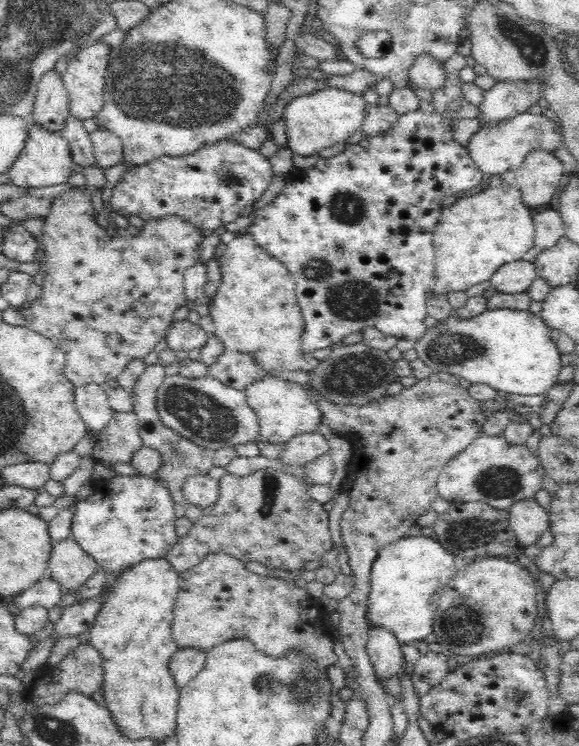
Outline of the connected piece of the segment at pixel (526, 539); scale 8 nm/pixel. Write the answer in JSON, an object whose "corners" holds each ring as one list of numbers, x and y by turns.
{"corners":[[524,498,509,509,509,525,521,550,536,544,549,528,549,514,535,500]]}

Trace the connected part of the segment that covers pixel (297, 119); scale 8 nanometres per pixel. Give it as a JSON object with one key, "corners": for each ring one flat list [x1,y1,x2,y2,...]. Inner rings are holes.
{"corners":[[324,87,292,99,283,110,287,126,287,147,296,154,310,156,348,140,354,132,361,130,366,106,367,102,361,94,334,87]]}

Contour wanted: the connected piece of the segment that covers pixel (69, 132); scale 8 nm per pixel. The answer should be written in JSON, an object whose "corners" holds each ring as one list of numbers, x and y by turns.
{"corners":[[70,115,64,123,66,126,61,134,70,145,72,160,78,166,97,166,91,135,84,128,83,121]]}

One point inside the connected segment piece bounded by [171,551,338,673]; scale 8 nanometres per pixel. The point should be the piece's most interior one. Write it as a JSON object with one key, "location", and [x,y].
{"location":[219,600]}

